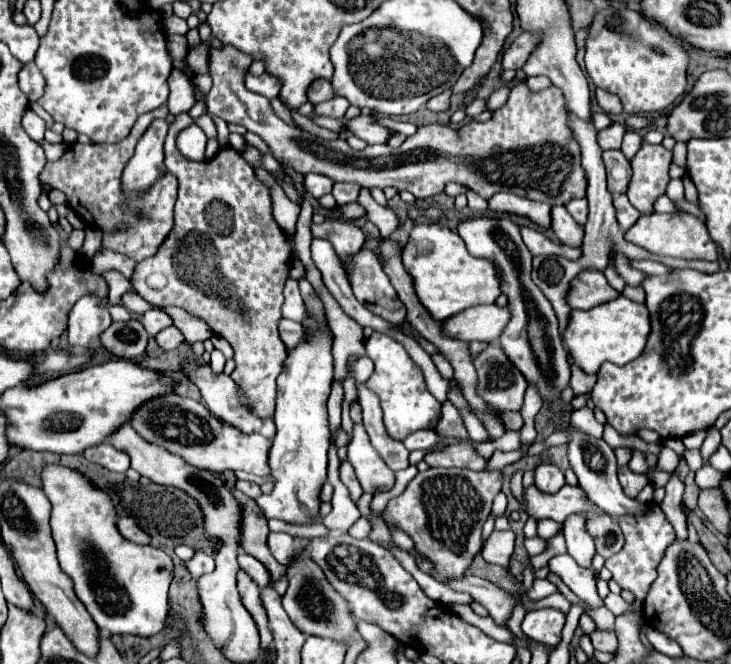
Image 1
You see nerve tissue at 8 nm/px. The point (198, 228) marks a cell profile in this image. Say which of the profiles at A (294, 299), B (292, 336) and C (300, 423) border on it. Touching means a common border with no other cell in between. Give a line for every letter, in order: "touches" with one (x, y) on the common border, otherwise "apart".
A: touches (283, 298)
B: touches (279, 335)
C: touches (275, 383)

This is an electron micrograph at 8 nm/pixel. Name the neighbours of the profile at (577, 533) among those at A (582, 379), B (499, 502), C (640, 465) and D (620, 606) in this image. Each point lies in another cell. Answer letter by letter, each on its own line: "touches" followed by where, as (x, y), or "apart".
A: apart
B: apart
C: apart
D: apart

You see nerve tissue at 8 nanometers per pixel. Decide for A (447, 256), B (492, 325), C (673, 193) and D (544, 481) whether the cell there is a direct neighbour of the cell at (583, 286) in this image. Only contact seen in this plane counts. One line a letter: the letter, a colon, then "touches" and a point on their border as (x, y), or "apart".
A: apart
B: apart
C: apart
D: apart

